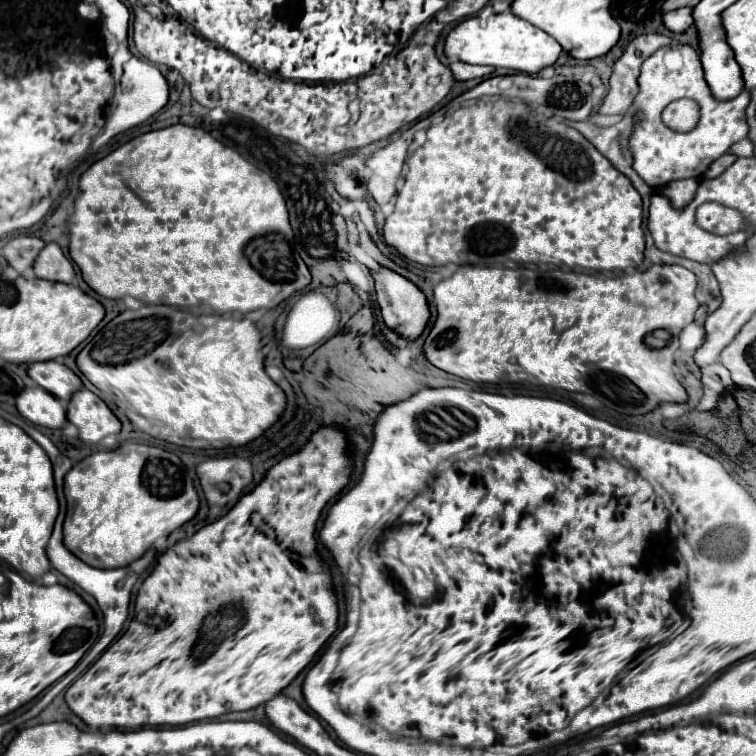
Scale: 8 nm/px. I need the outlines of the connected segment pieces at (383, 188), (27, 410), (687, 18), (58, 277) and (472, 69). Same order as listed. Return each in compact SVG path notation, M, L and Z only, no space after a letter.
M399 138L389 142L385 148L379 148L369 160L367 166L373 170L373 180L369 190L377 204L385 204L395 196L397 176L401 174L409 142Z
M39 386L25 388L17 396L17 410L33 424L45 428L61 428L67 422L65 406L61 404L61 400L57 400L55 396L51 396Z
M679 8L679 10L667 12L667 14L663 14L661 20L663 20L663 26L665 26L669 32L681 34L681 32L685 32L685 30L693 24L691 8Z
M53 242L45 244L41 256L37 256L37 264L33 264L33 272L37 278L63 282L63 284L71 284L75 278L75 270L71 262L63 256L61 248Z
M451 62L451 72L455 80L471 80L471 78L485 78L493 72L489 66L473 66L473 64L463 64L463 62Z

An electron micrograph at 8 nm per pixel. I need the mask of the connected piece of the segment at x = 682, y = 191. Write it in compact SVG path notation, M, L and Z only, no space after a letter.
M690 178L667 183L661 190L659 190L659 194L667 197L674 208L681 209L692 201L696 191L697 180Z

